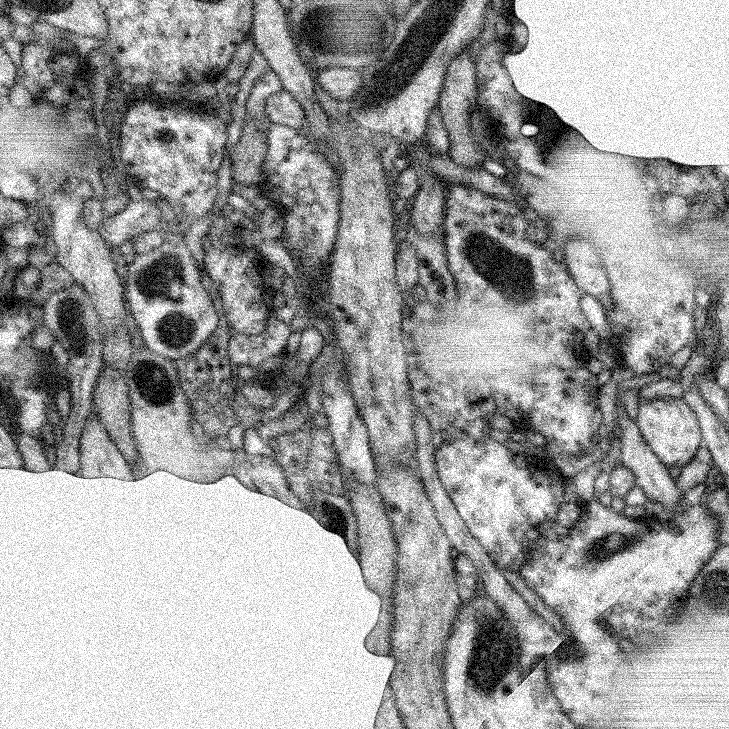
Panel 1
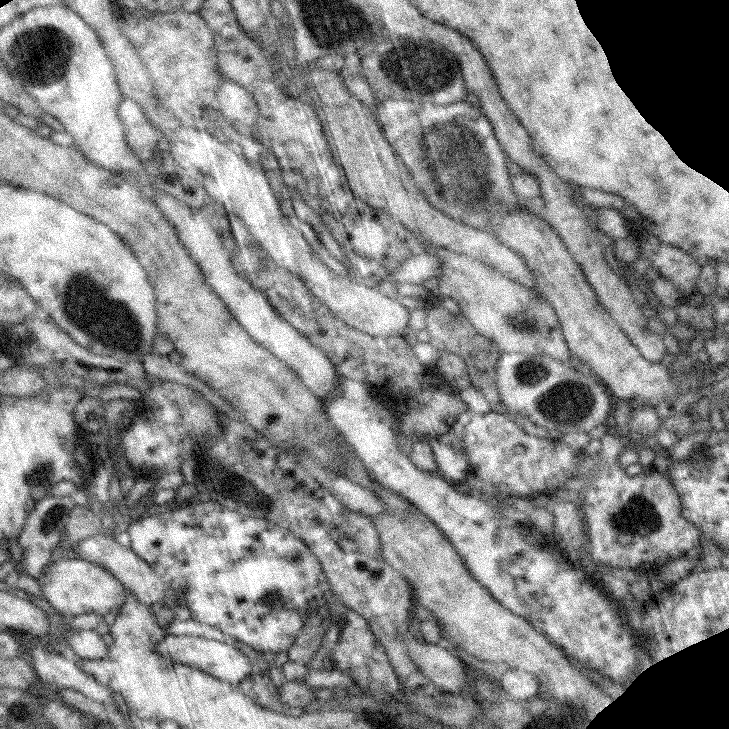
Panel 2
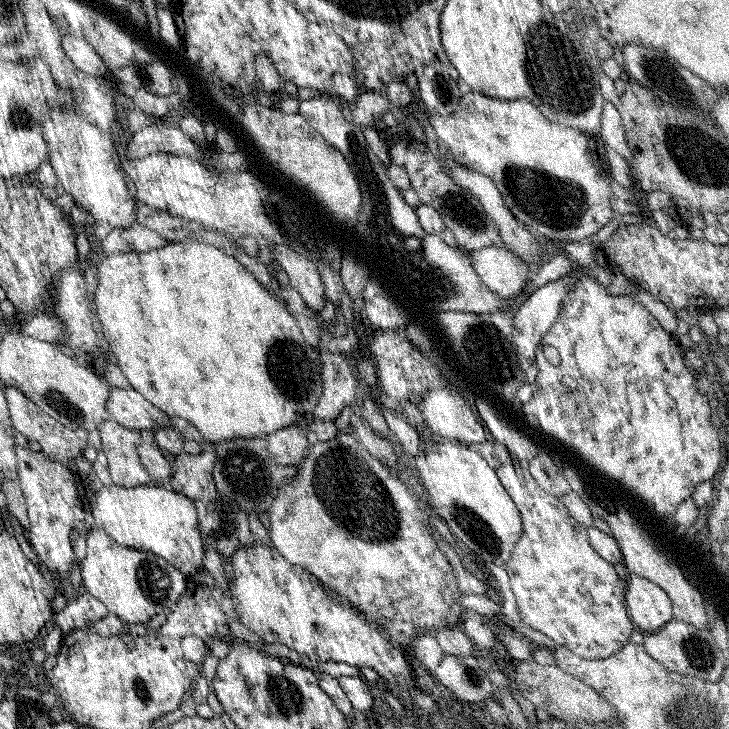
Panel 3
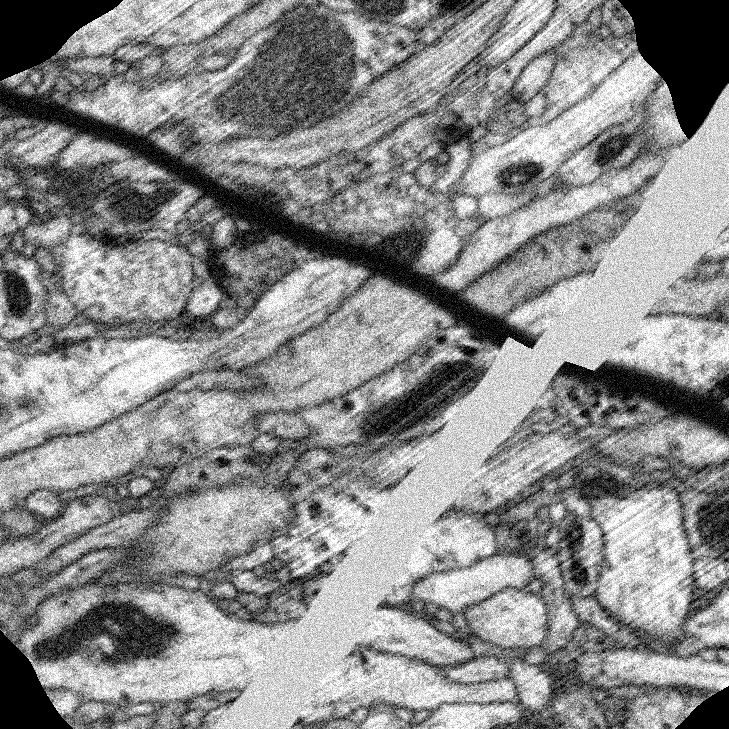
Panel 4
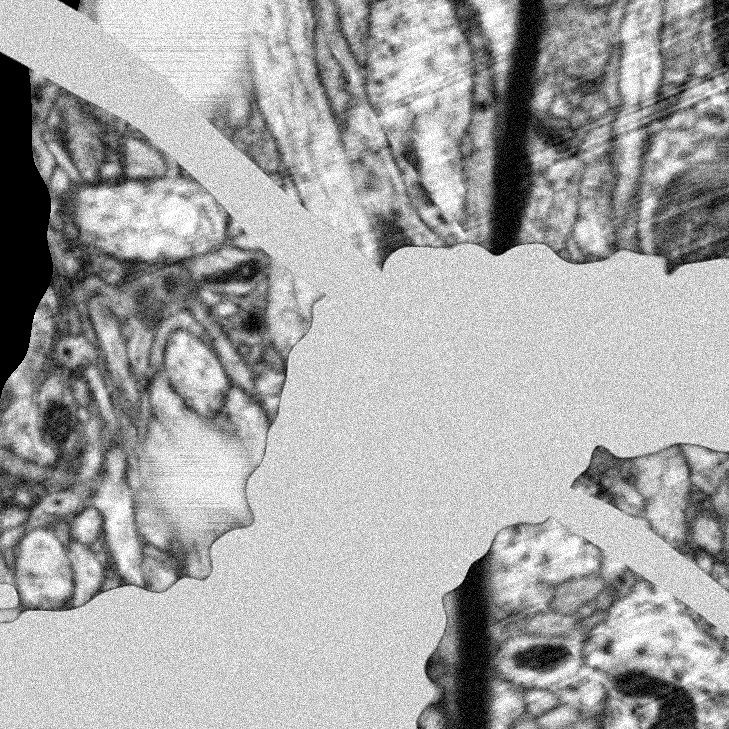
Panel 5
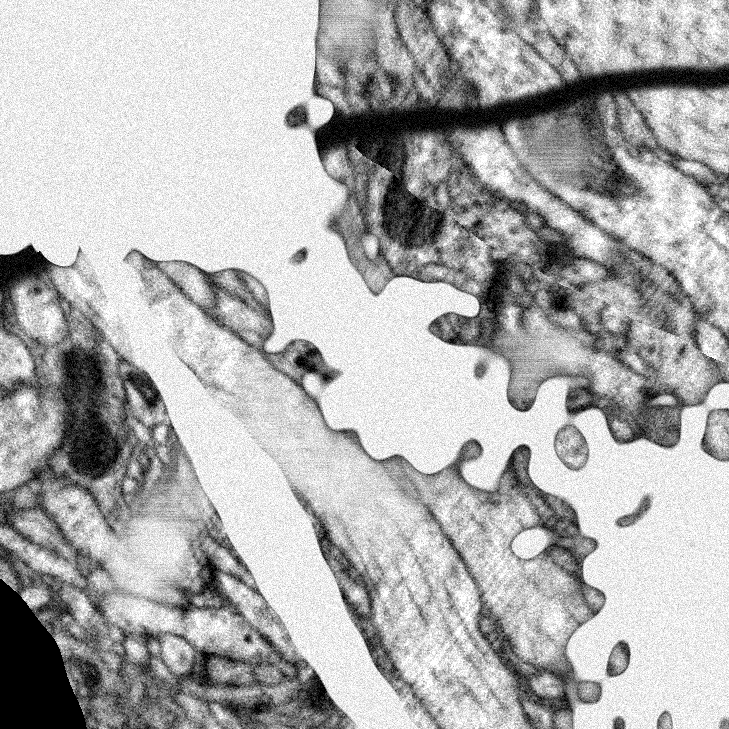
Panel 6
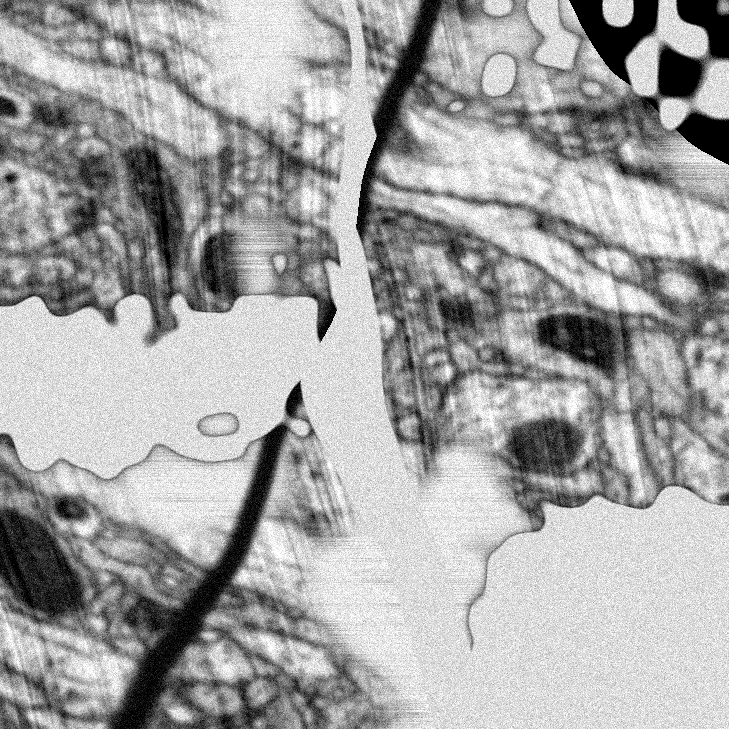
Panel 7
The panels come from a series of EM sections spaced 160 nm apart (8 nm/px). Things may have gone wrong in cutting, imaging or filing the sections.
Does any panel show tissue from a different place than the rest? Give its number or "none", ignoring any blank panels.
3

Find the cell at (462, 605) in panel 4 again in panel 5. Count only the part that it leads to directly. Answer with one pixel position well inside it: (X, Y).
(243, 410)

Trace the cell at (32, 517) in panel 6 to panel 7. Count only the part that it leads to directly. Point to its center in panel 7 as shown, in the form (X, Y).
(23, 692)

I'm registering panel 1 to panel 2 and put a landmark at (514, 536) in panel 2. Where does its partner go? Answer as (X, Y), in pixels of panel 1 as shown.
(283, 212)

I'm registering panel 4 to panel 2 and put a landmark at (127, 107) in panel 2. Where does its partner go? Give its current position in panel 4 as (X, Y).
(606, 134)

